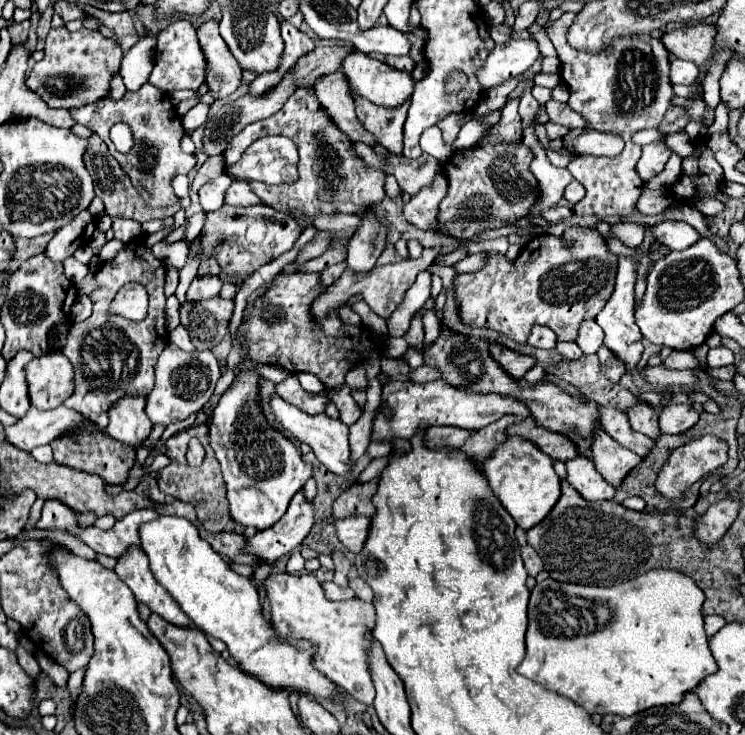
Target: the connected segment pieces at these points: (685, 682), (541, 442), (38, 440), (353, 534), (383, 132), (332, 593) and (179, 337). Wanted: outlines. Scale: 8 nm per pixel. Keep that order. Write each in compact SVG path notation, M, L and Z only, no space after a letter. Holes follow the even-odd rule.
M652 570L646 572L630 582L608 586L608 588L598 588L598 586L578 586L578 584L566 584L558 582L552 578L546 578L544 582L538 582L534 590L530 592L530 626L526 632L526 658L520 664L520 674L530 678L532 682L538 682L546 690L552 690L556 694L562 694L582 706L588 714L616 714L616 716L632 716L636 712L648 710L652 706L666 706L666 704L676 704L682 700L684 692L690 692L700 684L700 680L712 672L716 672L716 662L710 654L708 648L708 636L704 632L704 620L702 620L702 602L704 602L704 592L696 586L696 582L676 570Z
M528 416L524 420L518 420L516 424L512 424L508 428L508 436L512 434L518 434L530 442L534 442L542 452L546 452L552 460L570 460L570 458L576 458L580 452L576 448L576 444L560 434L560 432L550 432L548 428L542 428L536 424L534 416Z
M34 406L20 418L14 426L6 428L6 438L16 448L22 448L30 452L36 446L50 444L62 436L74 434L78 430L98 430L96 422L88 420L76 410L70 410L66 406L58 406L56 410L42 412ZM58 414L58 416L56 416Z
M346 516L334 520L334 528L338 534L338 540L350 550L360 552L364 544L364 536L368 532L368 518L366 516Z
M354 96L356 102L356 114L362 122L362 126L376 136L376 140L390 150L392 154L402 156L402 126L406 120L406 112L410 106L410 98L404 102L404 106L392 108L392 110L384 110L384 108L376 108L372 102L368 100L360 100L358 96Z
M324 582L322 584L322 590L324 590L326 598L330 598L330 600L350 600L350 598L356 596L352 592L352 588L340 588L334 582Z
M176 326L176 328L170 332L170 340L172 340L178 348L182 348L182 350L186 350L186 352L194 350L194 346L192 346L192 342L190 342L190 336L188 336L188 332L186 332L182 326Z

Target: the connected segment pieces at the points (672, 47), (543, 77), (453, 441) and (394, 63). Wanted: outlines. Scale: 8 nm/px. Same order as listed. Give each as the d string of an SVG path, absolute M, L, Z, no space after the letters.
M694 24L694 26L684 26L672 32L666 32L662 38L664 48L674 54L680 60L690 60L698 66L710 60L714 54L714 44L716 44L716 26L714 24Z
M538 73L534 76L534 83L543 87L553 89L560 82L560 76L557 74L548 75L544 73Z
M432 426L428 428L426 434L426 442L432 448L440 448L440 446L462 446L468 436L472 436L476 430L464 430L464 428L456 428L456 426Z
M370 54L370 56L378 58L378 60L386 62L388 66L392 66L396 70L402 70L402 72L412 72L414 70L414 62L412 62L410 56L400 56L400 58L396 58L396 56L380 56L380 54Z

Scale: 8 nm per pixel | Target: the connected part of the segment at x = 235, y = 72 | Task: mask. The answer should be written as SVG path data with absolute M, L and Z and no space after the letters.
M206 20L198 26L198 40L204 48L208 60L208 76L206 84L214 92L216 98L224 98L232 94L240 86L242 68L232 60L228 46L224 44L218 32L218 20Z

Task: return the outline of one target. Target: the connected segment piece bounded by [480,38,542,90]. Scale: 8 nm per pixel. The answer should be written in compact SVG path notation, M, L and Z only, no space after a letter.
M514 38L510 40L508 44L502 44L502 46L496 46L492 50L492 56L488 56L488 64L484 64L484 68L480 68L480 84L484 84L484 90L490 90L498 84L502 84L504 80L508 78L514 78L514 76L520 76L522 72L526 72L534 60L542 58L542 52L538 48L538 42L534 38Z

